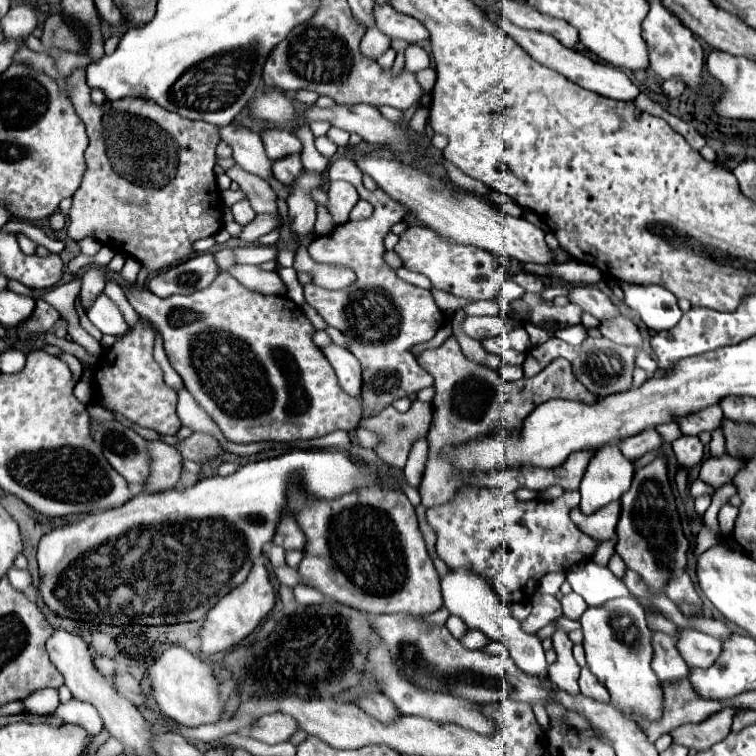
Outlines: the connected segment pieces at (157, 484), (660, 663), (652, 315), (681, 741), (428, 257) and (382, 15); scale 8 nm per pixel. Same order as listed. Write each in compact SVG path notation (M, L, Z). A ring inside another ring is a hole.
M149 441L149 457L153 459L153 479L145 483L145 491L163 491L173 489L183 471L183 457L173 445L163 441Z
M653 631L651 633L651 645L653 645L653 659L651 659L651 669L661 681L679 681L687 679L689 667L681 659L677 651L677 639L663 633L663 631Z
M615 281L623 289L623 301L635 309L643 323L649 329L663 331L675 327L675 323L683 317L681 307L677 305L677 297L659 285L635 285Z
M727 705L727 707L719 709L717 713L709 715L705 721L681 725L681 727L673 729L669 735L673 737L673 743L677 743L677 745L683 745L683 747L695 749L695 751L707 751L731 733L735 713L739 713L739 711L735 711L733 707Z
M409 227L399 235L399 243L393 249L401 259L403 267L409 271L423 273L429 277L435 289L447 291L455 297L465 297L471 301L479 299L495 299L507 281L505 269L495 261L493 255L477 249L477 247L465 247L465 245L451 245L441 243L433 231L427 231L427 227Z
M375 5L373 17L375 17L375 25L391 39L399 37L405 39L407 43L419 43L423 39L429 39L429 31L421 21L405 13L397 13L389 5Z

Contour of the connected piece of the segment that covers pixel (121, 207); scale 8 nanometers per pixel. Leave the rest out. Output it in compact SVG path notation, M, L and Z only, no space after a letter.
M85 69L73 71L69 87L73 87L71 103L89 135L89 147L85 151L87 171L69 209L69 237L75 241L93 237L117 253L135 257L149 269L149 273L155 273L189 257L193 241L211 237L223 227L225 203L213 173L215 147L221 141L217 125L185 119L177 113L155 107L153 101L147 99L119 99L117 103L105 101L97 107L89 97L91 89L85 83Z

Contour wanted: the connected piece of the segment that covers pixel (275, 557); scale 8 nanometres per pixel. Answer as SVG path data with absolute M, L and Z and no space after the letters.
M277 545L267 547L267 555L269 555L269 561L271 561L273 567L283 567L283 565L287 565L287 563L285 563L285 551L283 551L281 547L277 547Z

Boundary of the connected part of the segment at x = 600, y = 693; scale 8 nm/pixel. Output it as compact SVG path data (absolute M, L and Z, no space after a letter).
M587 669L581 671L579 687L581 687L581 693L585 697L591 697L591 699L601 701L601 703L607 703L609 701L609 693L605 691L605 687L601 687L601 683L597 683L597 679L593 679L593 673L587 671Z

